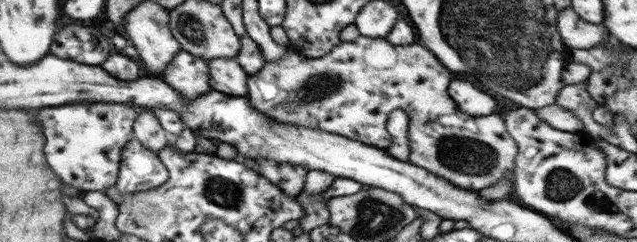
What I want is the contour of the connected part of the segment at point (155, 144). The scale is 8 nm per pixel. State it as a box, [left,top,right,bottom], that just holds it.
[133,110,172,153]

